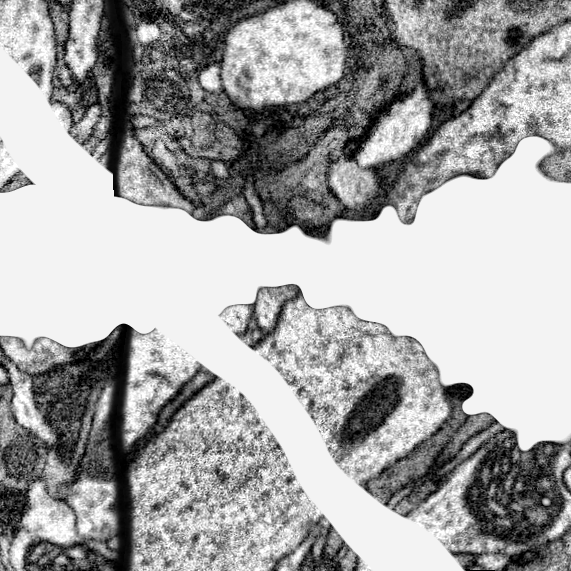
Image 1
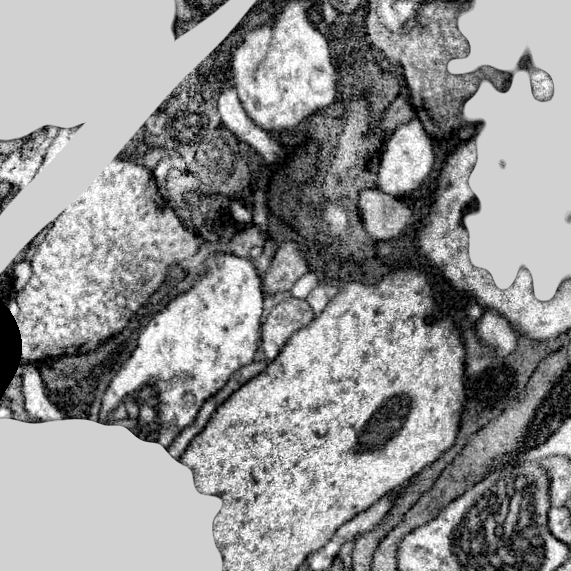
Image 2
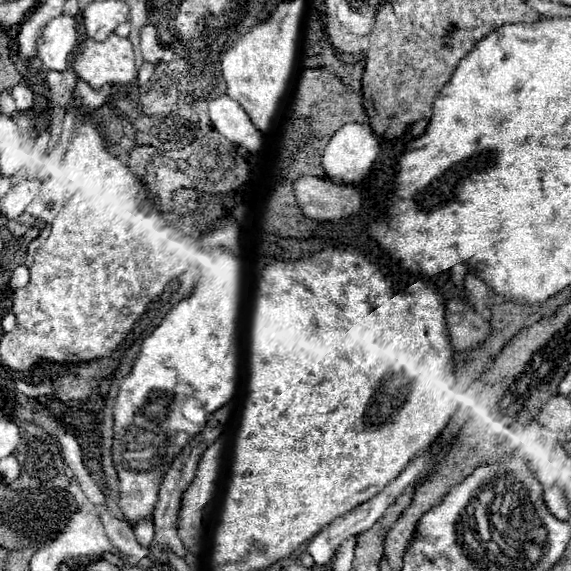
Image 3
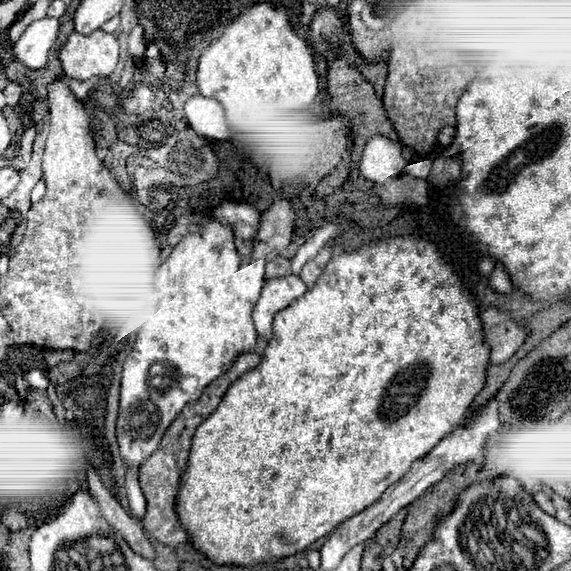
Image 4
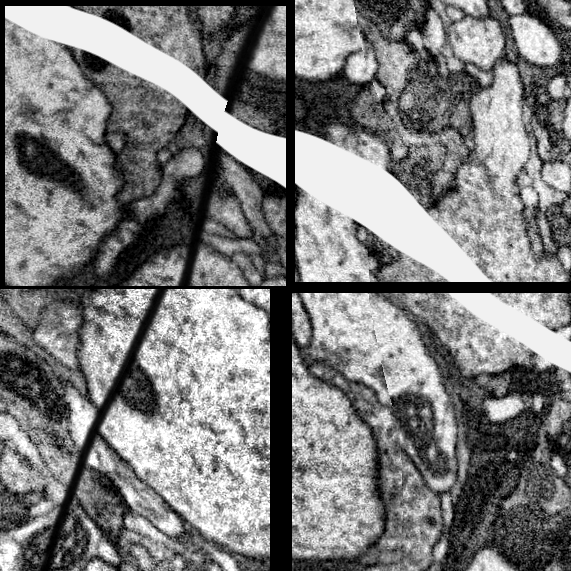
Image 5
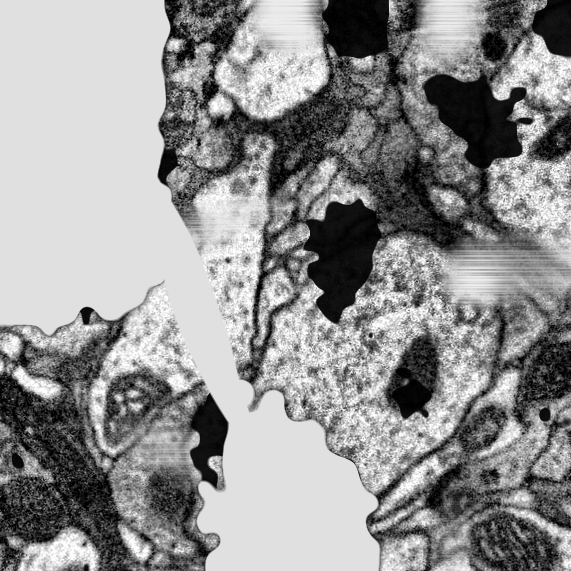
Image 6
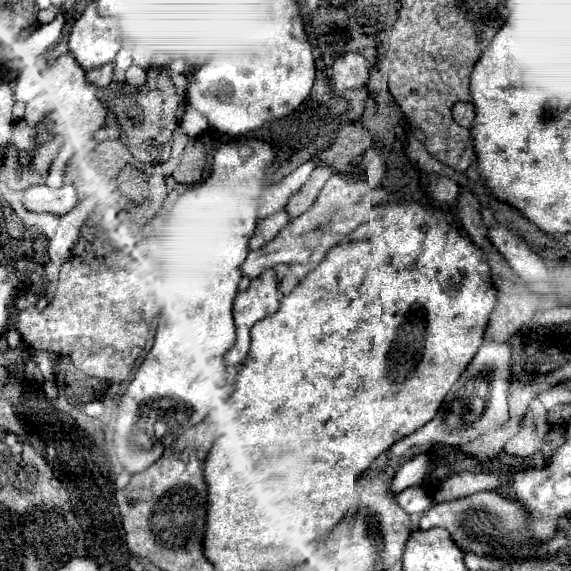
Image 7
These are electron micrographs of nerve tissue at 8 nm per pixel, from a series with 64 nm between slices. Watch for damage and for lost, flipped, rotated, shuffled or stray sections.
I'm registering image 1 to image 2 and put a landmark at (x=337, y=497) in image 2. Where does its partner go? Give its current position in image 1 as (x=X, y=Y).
(x=303, y=505)

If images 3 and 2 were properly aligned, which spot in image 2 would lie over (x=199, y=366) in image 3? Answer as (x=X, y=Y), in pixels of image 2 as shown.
(x=191, y=356)

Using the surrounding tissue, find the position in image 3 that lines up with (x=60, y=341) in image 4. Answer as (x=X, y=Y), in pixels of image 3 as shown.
(x=81, y=351)

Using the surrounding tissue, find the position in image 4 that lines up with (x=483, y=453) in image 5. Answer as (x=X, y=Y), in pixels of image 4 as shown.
(x=95, y=412)

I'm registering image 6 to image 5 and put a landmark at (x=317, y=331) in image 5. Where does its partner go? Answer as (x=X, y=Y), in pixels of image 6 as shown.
(x=247, y=329)

